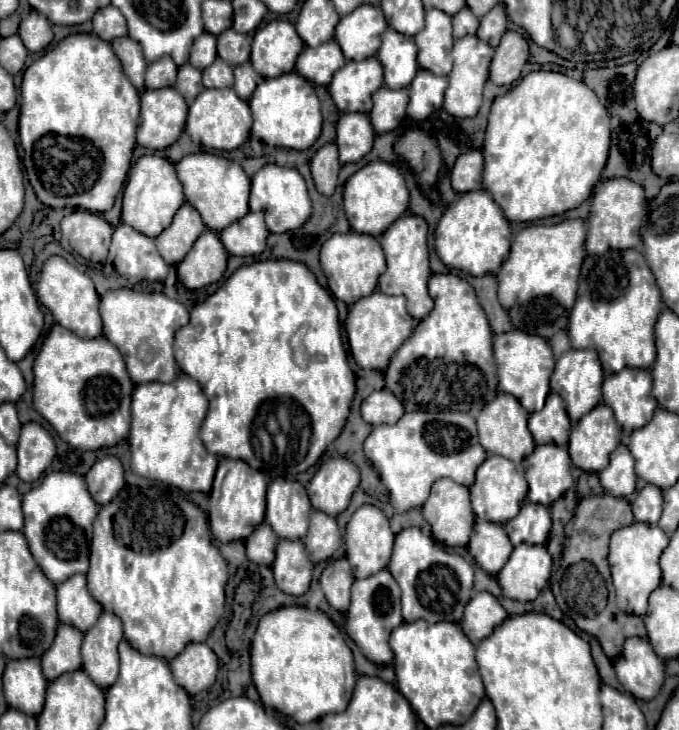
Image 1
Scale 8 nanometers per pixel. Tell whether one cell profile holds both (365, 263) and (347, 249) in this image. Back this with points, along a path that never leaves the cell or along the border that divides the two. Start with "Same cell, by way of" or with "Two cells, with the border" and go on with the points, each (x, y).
Same cell, by way of (355, 258)

